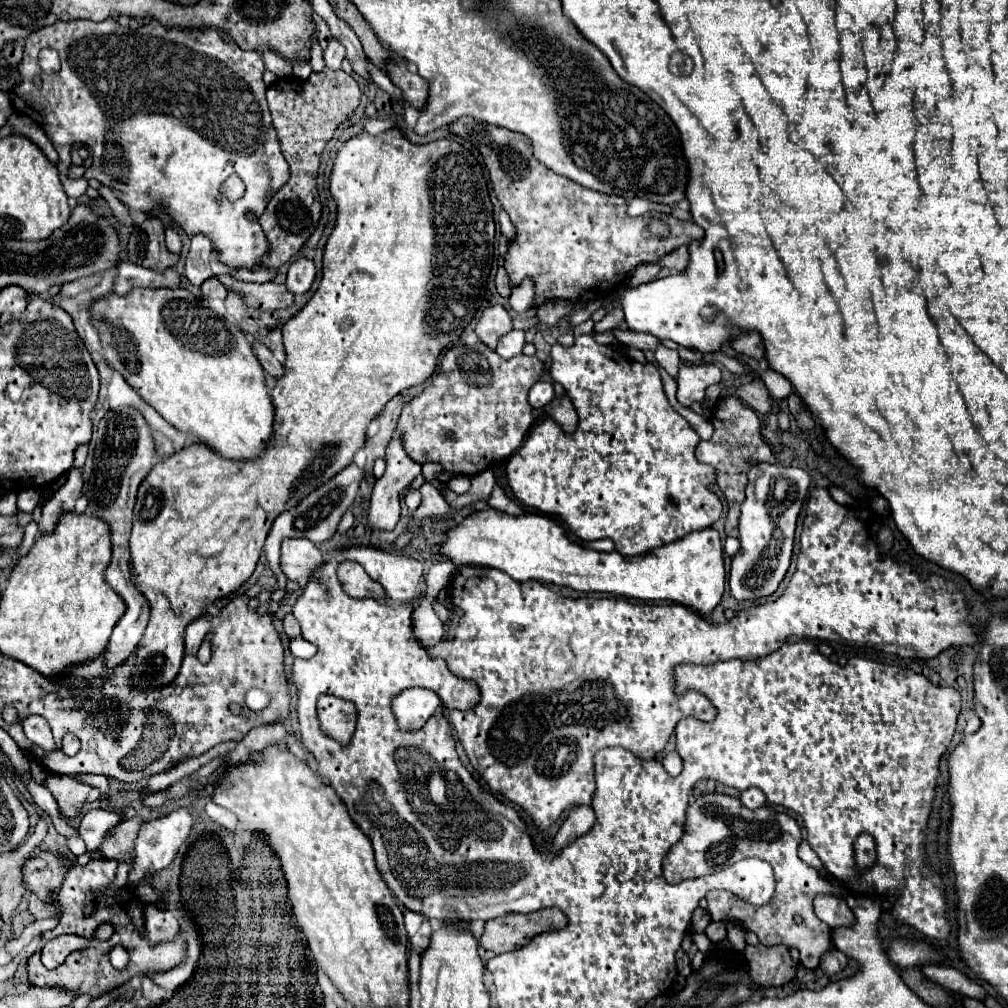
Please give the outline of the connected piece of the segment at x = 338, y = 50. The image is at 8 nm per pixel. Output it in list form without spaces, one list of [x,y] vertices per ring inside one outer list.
[[[331,40],[323,56],[325,56],[325,66],[327,66],[327,68],[339,70],[339,68],[341,68],[341,62],[343,62],[343,58],[345,58],[345,48],[343,48],[337,40]]]

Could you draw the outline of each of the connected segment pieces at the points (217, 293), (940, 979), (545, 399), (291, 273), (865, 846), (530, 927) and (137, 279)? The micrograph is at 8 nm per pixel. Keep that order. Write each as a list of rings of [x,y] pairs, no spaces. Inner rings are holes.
[[[215,277],[206,280],[200,287],[203,298],[222,299],[224,300],[228,294],[227,289]]]
[[[927,964],[927,966],[923,966],[923,974],[927,978],[931,978],[933,982],[941,984],[943,988],[947,988],[949,992],[957,992],[961,996],[977,998],[977,1000],[985,1000],[985,996],[987,996],[985,988],[981,984],[975,984],[971,978],[967,978],[963,972],[959,972],[951,966]]]
[[[537,382],[529,391],[528,401],[532,407],[543,407],[554,398],[552,382]]]
[[[299,258],[299,260],[295,260],[295,262],[289,266],[285,286],[287,286],[287,290],[289,290],[291,294],[301,296],[301,294],[305,294],[305,292],[311,288],[313,278],[315,278],[315,264],[313,264],[313,260]]]
[[[861,834],[855,842],[855,858],[859,868],[871,868],[876,861],[875,842],[869,834]]]
[[[545,908],[531,914],[505,914],[485,922],[485,932],[479,946],[495,954],[511,952],[515,946],[525,946],[541,932],[559,930],[567,924],[567,918],[557,908]]]
[[[121,262],[113,292],[123,296],[135,286],[143,286],[143,288],[175,288],[179,284],[181,284],[181,280],[179,280],[179,272],[175,268],[167,268],[167,272],[151,272],[147,268],[137,266],[137,264]]]

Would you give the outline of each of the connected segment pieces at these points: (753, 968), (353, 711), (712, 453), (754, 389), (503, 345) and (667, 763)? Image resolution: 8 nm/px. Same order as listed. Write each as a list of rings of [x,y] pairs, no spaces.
[[[747,946],[743,950],[751,980],[761,986],[783,986],[795,974],[787,946]]]
[[[323,694],[317,700],[317,716],[327,736],[339,744],[349,744],[357,724],[357,708],[349,700]]]
[[[729,395],[721,397],[711,416],[714,432],[711,439],[707,442],[700,442],[696,448],[695,455],[699,462],[707,462],[715,466],[717,470],[717,484],[723,490],[723,494],[729,500],[729,512],[725,520],[725,530],[729,536],[739,534],[737,524],[739,524],[739,506],[745,500],[745,486],[747,486],[747,472],[749,466],[759,464],[759,462],[769,462],[775,464],[775,456],[769,448],[769,444],[761,438],[761,422],[757,414],[745,406],[739,398]]]
[[[753,380],[749,384],[741,384],[737,386],[737,396],[749,404],[753,410],[761,412],[761,414],[767,414],[771,412],[771,400],[769,400],[769,392],[763,384],[763,380]]]
[[[511,330],[509,334],[505,334],[505,336],[501,336],[501,340],[499,340],[499,344],[497,344],[497,354],[501,356],[501,358],[513,358],[513,356],[519,356],[519,354],[523,354],[523,346],[525,346],[525,330]]]
[[[671,750],[671,752],[667,752],[667,754],[663,756],[663,760],[661,760],[661,762],[663,762],[665,770],[667,770],[667,772],[671,772],[673,776],[681,772],[681,756],[677,754],[677,750]]]

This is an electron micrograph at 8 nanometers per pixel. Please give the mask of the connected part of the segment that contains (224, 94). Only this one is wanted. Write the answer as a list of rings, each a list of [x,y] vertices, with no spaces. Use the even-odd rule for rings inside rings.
[[[107,18],[103,22],[93,22],[93,20],[69,20],[69,22],[55,22],[51,26],[45,26],[37,32],[33,32],[31,36],[27,36],[25,40],[25,56],[23,60],[17,64],[17,66],[7,66],[7,72],[11,68],[17,68],[23,76],[23,84],[13,88],[11,90],[11,102],[15,106],[17,112],[25,112],[29,118],[33,118],[35,122],[43,122],[43,130],[47,132],[47,136],[51,138],[53,146],[57,148],[59,152],[59,172],[65,174],[69,164],[71,164],[71,158],[69,158],[69,148],[73,142],[81,142],[81,140],[87,140],[87,146],[91,146],[91,152],[93,152],[93,164],[91,168],[85,172],[85,178],[97,178],[101,184],[109,186],[113,190],[113,194],[129,208],[133,210],[151,210],[155,208],[157,204],[165,206],[169,216],[173,218],[173,222],[177,222],[189,236],[197,234],[197,232],[203,232],[211,238],[211,244],[215,250],[219,250],[221,254],[221,262],[225,262],[229,268],[251,268],[259,262],[259,254],[261,250],[267,252],[269,244],[265,240],[265,234],[259,226],[259,216],[263,214],[265,206],[267,206],[267,188],[269,188],[269,174],[271,174],[271,188],[269,188],[269,194],[273,194],[275,190],[279,190],[287,180],[289,180],[289,166],[281,154],[281,144],[275,136],[275,132],[267,132],[269,126],[271,126],[271,114],[269,114],[269,108],[267,108],[267,100],[265,100],[265,82],[263,82],[263,72],[265,72],[265,64],[263,64],[263,58],[257,50],[241,50],[235,42],[227,44],[223,42],[223,38],[215,32],[215,30],[207,30],[207,32],[197,32],[197,30],[179,30],[179,28],[165,28],[163,24],[159,24],[157,20],[151,20],[147,26],[141,26],[137,30],[131,30],[131,28],[123,28],[119,24],[115,24],[113,18]],[[41,48],[55,48],[59,52],[59,58],[61,58],[61,70],[57,74],[51,74],[47,76],[39,64],[37,64],[37,54]],[[35,76],[41,78],[41,86],[35,84]],[[263,154],[265,154],[265,164],[267,164],[267,170],[269,174],[265,172],[263,168]],[[231,174],[239,174],[239,178],[243,180],[245,184],[245,194],[231,202],[227,196],[221,194],[221,186]]]

